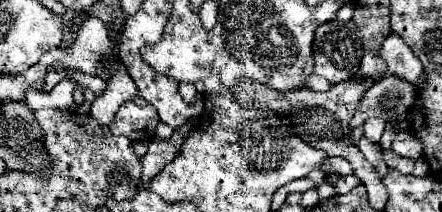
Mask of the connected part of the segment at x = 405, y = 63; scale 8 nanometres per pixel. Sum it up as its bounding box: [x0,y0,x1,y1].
[381,33,423,83]

